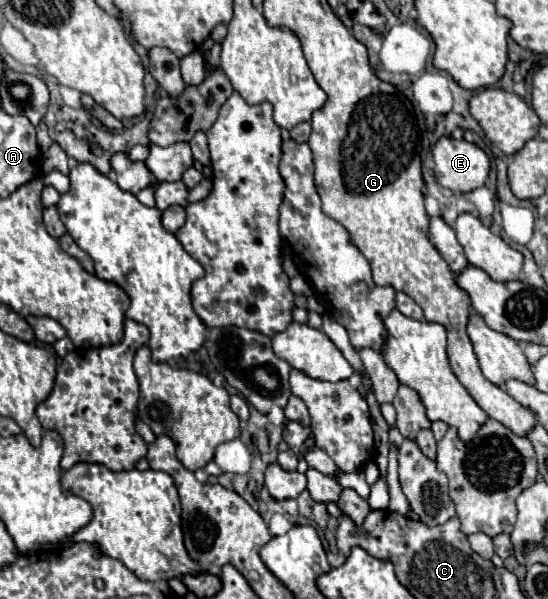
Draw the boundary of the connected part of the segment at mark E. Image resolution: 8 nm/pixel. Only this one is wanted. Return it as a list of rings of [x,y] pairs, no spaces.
[[[440,137],[438,143],[432,149],[432,159],[434,159],[436,181],[444,189],[450,189],[452,193],[468,193],[472,189],[482,187],[484,181],[488,179],[488,173],[490,173],[488,155],[480,147],[476,147],[476,145],[472,145],[472,143],[464,141],[464,139],[456,141],[452,137]]]

